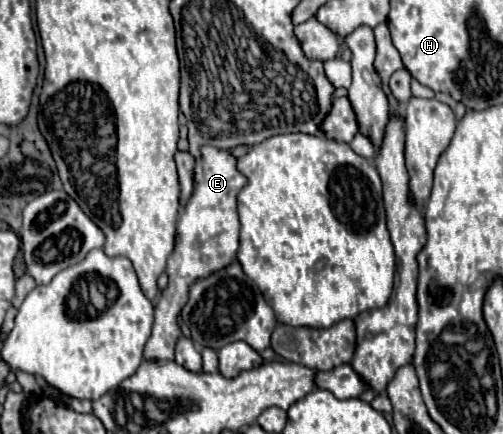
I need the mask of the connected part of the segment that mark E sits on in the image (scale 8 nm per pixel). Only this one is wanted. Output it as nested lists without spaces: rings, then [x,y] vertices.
[[[202,147],[202,159],[196,161],[196,187],[188,203],[180,213],[180,223],[176,225],[178,243],[168,259],[168,289],[160,295],[154,313],[154,325],[150,341],[144,349],[146,361],[174,361],[174,345],[180,335],[176,317],[186,301],[188,287],[194,279],[206,277],[222,267],[226,267],[236,257],[238,249],[238,215],[236,215],[236,195],[246,185],[246,177],[238,173],[236,159],[230,151],[214,151],[214,147]]]

